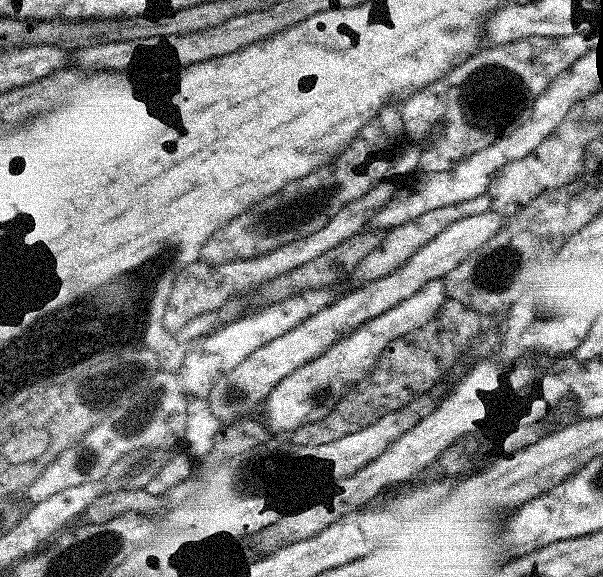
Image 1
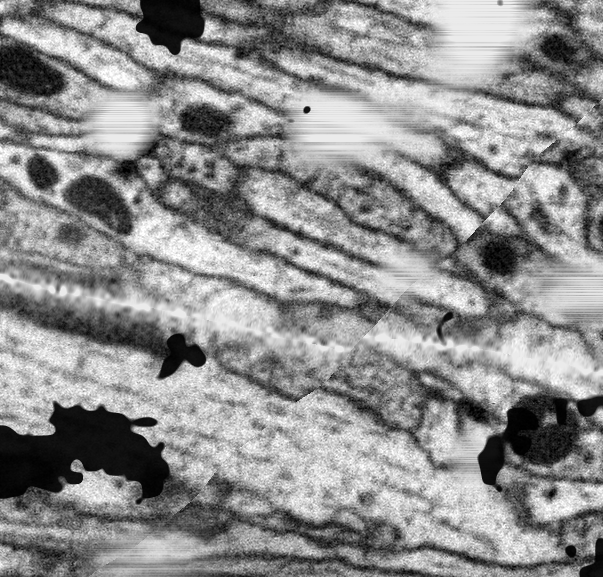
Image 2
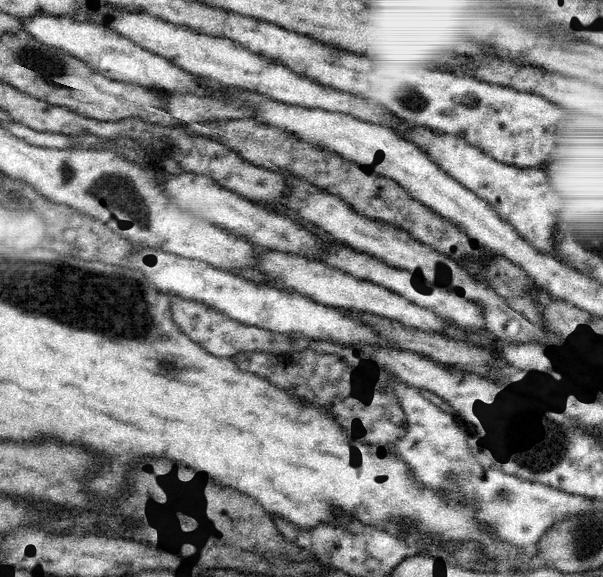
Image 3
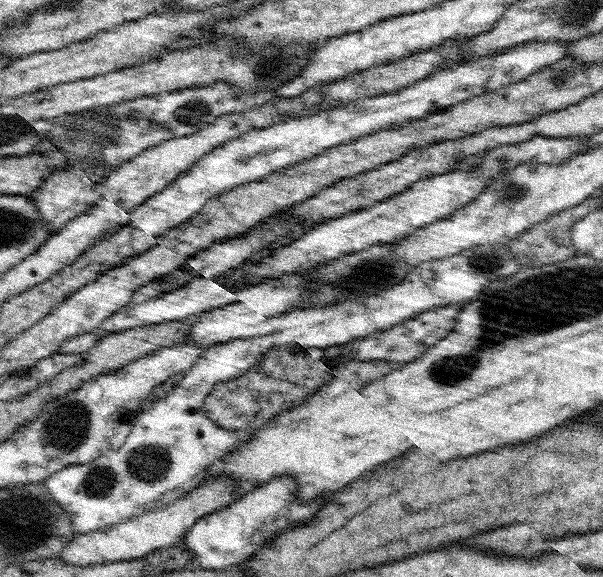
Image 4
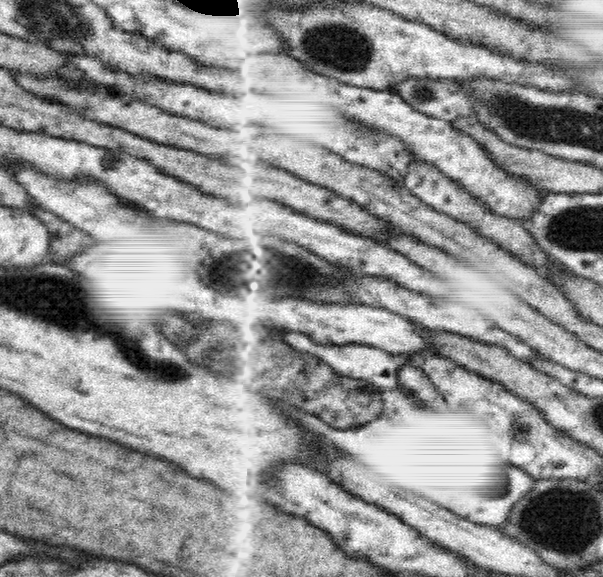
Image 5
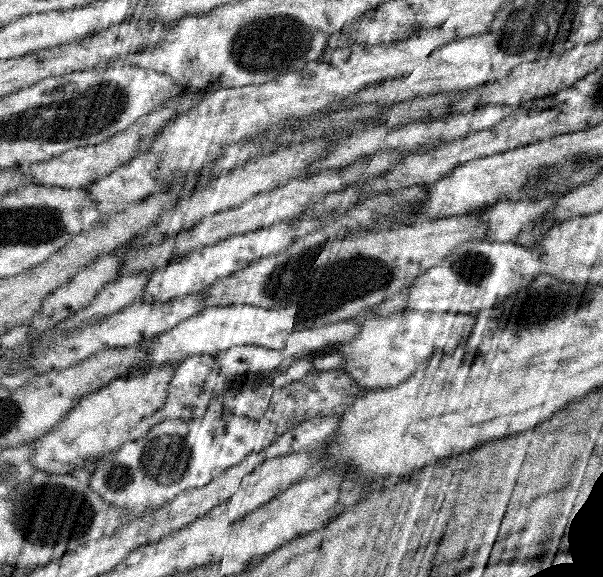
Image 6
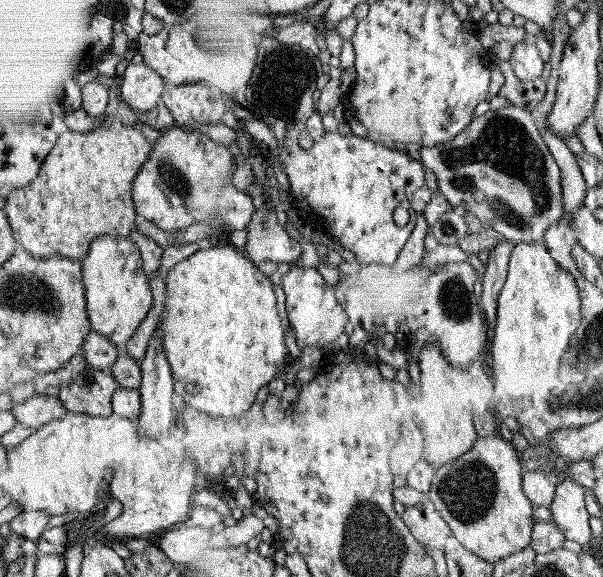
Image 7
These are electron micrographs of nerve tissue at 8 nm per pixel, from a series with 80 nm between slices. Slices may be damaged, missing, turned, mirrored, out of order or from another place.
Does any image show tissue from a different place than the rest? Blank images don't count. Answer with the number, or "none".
7

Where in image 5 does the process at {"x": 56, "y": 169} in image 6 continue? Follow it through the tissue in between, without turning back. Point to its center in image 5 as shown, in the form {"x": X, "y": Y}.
{"x": 552, "y": 175}

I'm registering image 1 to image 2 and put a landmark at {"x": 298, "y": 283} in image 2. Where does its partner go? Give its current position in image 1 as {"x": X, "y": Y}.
{"x": 315, "y": 298}

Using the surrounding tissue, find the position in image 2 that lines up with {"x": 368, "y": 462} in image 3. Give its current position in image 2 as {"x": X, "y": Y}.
{"x": 374, "y": 451}

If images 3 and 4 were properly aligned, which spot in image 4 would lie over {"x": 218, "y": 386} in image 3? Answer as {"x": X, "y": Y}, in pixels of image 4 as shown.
{"x": 405, "y": 390}

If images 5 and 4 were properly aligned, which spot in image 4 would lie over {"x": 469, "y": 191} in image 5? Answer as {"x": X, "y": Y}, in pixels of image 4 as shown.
{"x": 143, "y": 210}

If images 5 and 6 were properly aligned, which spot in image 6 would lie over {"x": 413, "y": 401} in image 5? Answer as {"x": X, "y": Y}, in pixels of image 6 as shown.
{"x": 194, "y": 397}

